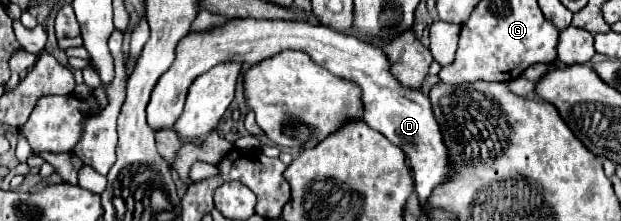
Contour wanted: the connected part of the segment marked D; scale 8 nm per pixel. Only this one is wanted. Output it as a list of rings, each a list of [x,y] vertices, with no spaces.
[[[231,19],[225,25],[217,25],[205,31],[189,31],[175,49],[173,65],[161,75],[151,93],[151,101],[147,105],[147,121],[151,129],[173,127],[175,119],[183,111],[189,85],[211,67],[229,61],[253,65],[285,49],[305,51],[315,63],[361,89],[363,121],[371,129],[385,135],[393,145],[403,149],[413,171],[415,191],[423,205],[433,187],[443,183],[441,179],[447,177],[447,151],[443,147],[443,137],[429,99],[419,89],[405,87],[391,75],[391,63],[387,59],[387,53],[383,53],[381,49],[359,43],[355,35],[331,31],[329,27],[313,25],[303,19]]]

